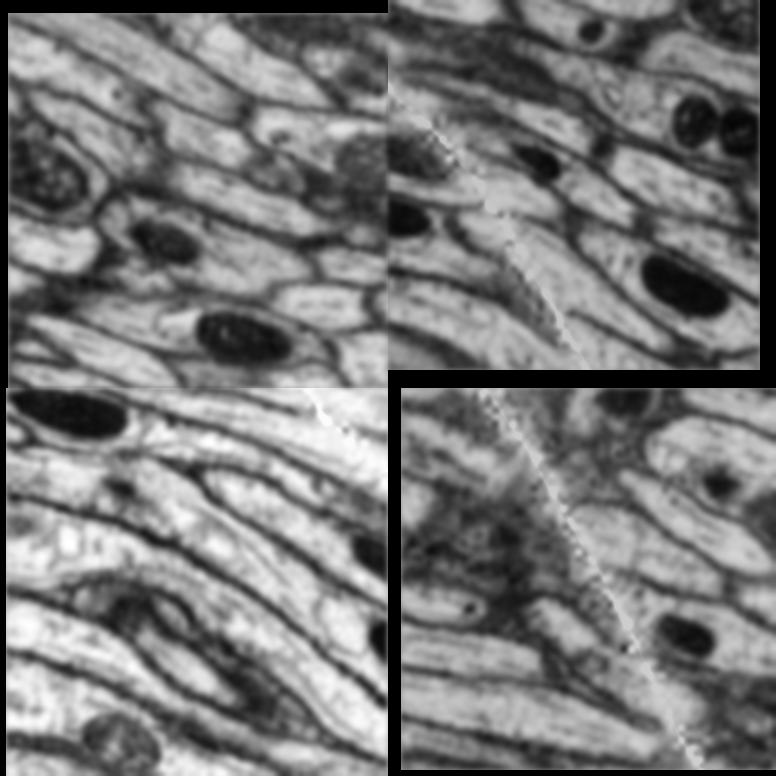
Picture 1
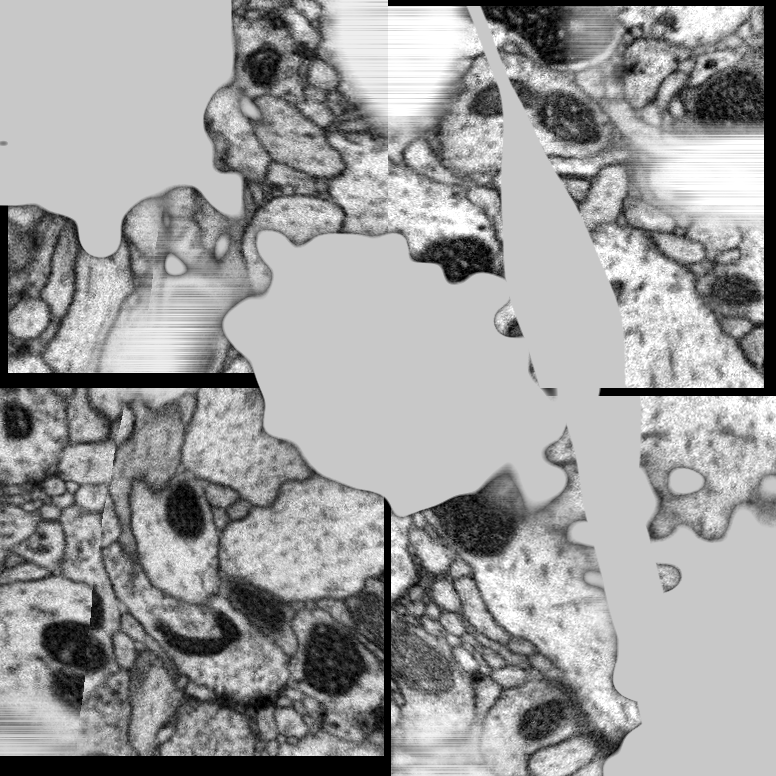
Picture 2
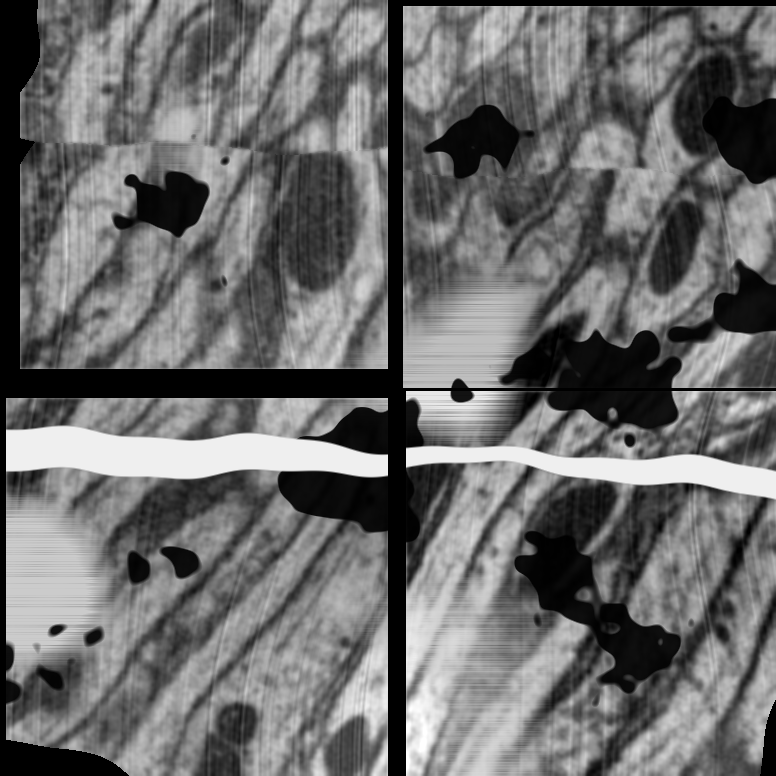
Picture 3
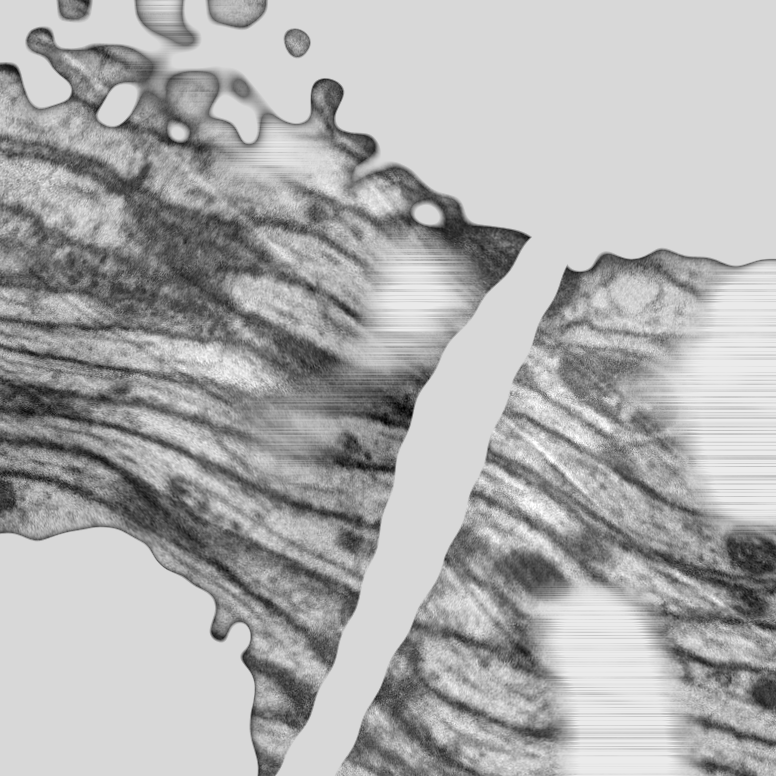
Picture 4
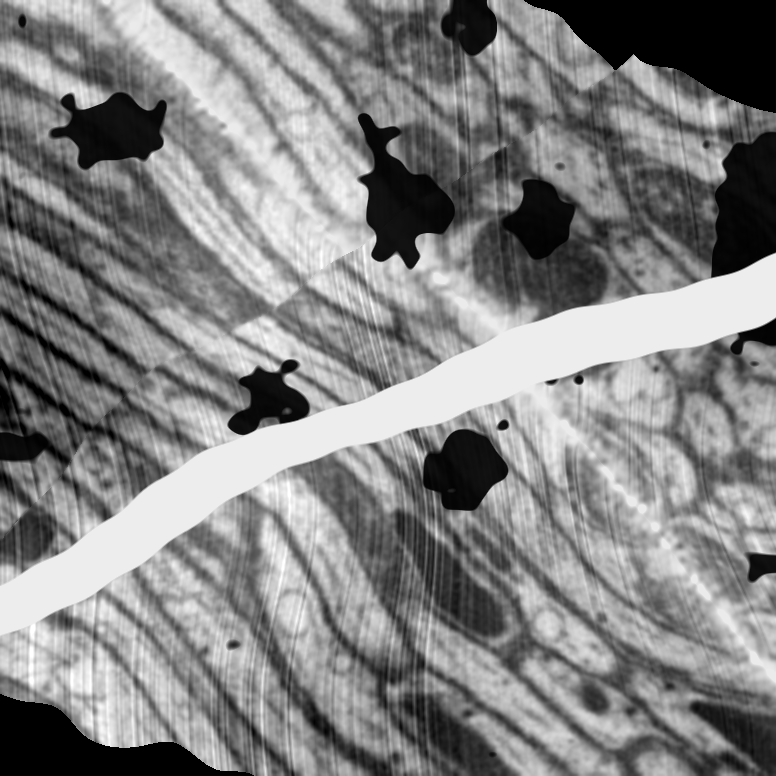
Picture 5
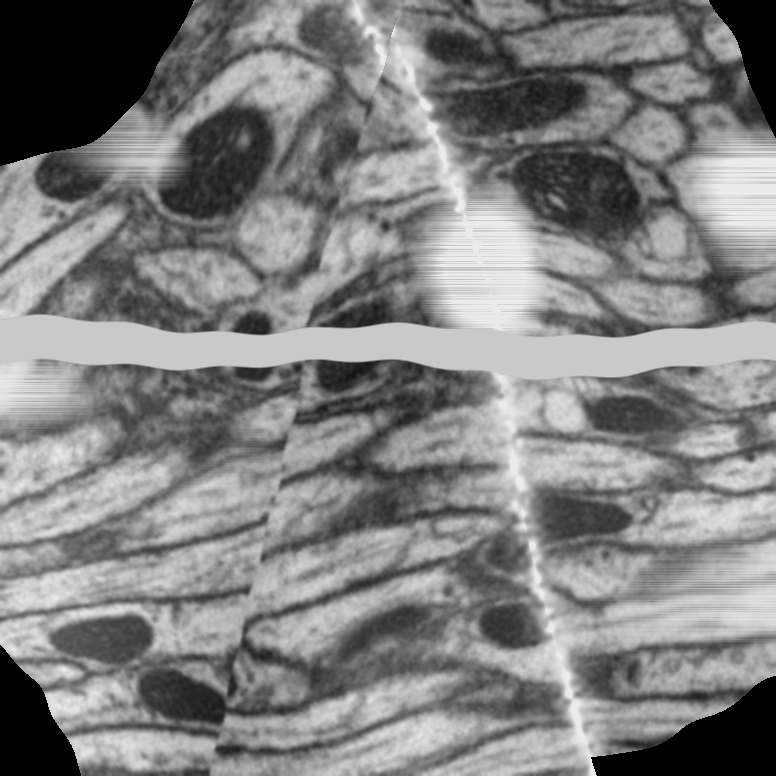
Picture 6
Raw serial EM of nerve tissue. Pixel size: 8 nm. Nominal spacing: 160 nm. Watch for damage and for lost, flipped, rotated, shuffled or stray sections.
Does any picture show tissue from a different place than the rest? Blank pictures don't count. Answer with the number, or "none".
2

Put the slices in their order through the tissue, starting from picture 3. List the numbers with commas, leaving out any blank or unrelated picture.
3, 5, 4, 1, 6

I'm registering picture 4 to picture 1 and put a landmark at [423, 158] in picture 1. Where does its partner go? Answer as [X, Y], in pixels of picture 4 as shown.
[451, 576]

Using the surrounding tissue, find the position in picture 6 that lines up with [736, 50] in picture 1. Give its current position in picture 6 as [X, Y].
[753, 277]

